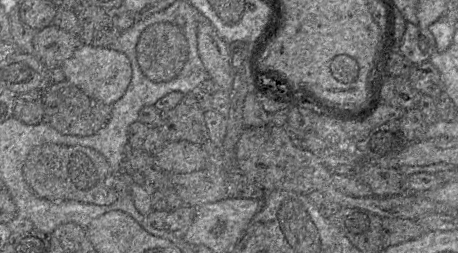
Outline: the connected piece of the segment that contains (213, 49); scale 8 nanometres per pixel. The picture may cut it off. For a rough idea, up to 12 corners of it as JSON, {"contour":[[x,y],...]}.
{"contour":[[207,18],[197,27],[199,57],[217,89],[231,92],[228,44]]}

